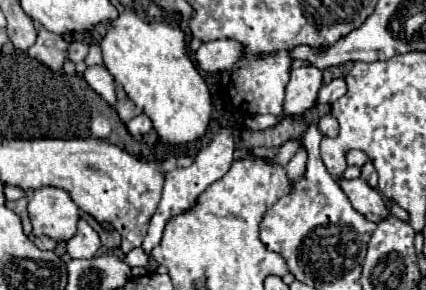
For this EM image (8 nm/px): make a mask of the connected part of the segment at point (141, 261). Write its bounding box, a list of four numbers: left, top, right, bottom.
[124,248,148,266]

